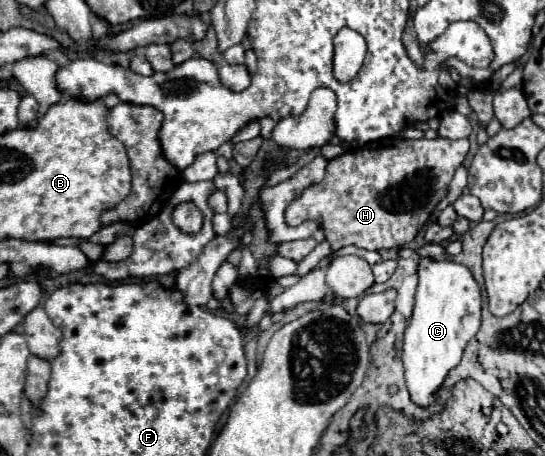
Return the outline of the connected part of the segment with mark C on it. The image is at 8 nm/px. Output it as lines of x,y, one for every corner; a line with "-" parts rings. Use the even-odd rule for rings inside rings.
423,258
419,264
419,286
415,294
415,308
405,330
403,364
405,382
411,400
427,408
447,378
447,374
461,362
467,342
477,334
481,324
481,288
471,276
469,268
451,260
435,262

